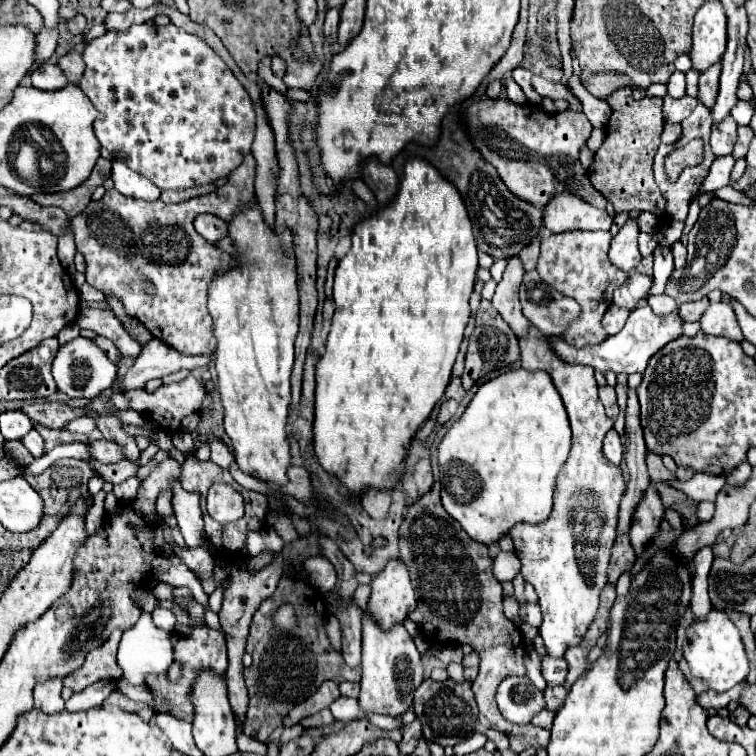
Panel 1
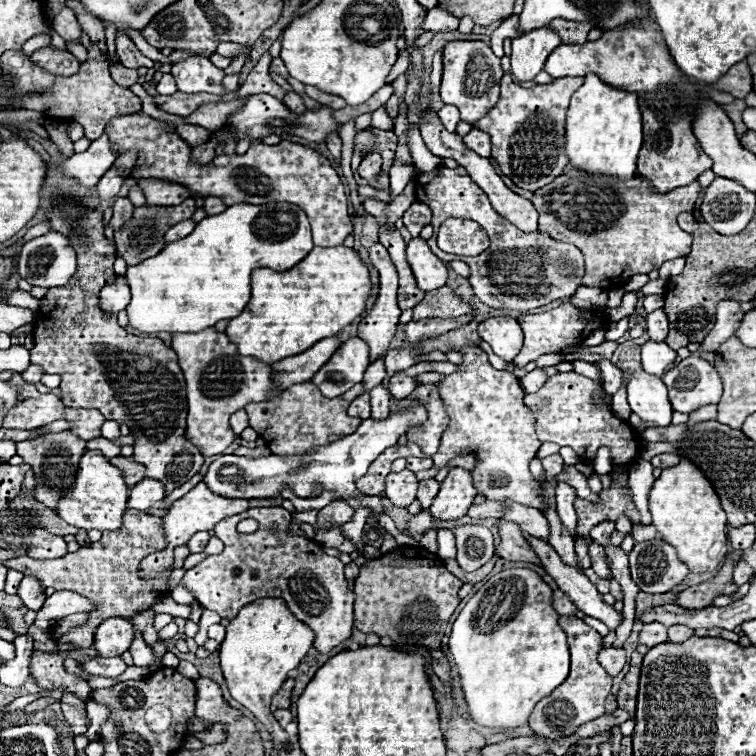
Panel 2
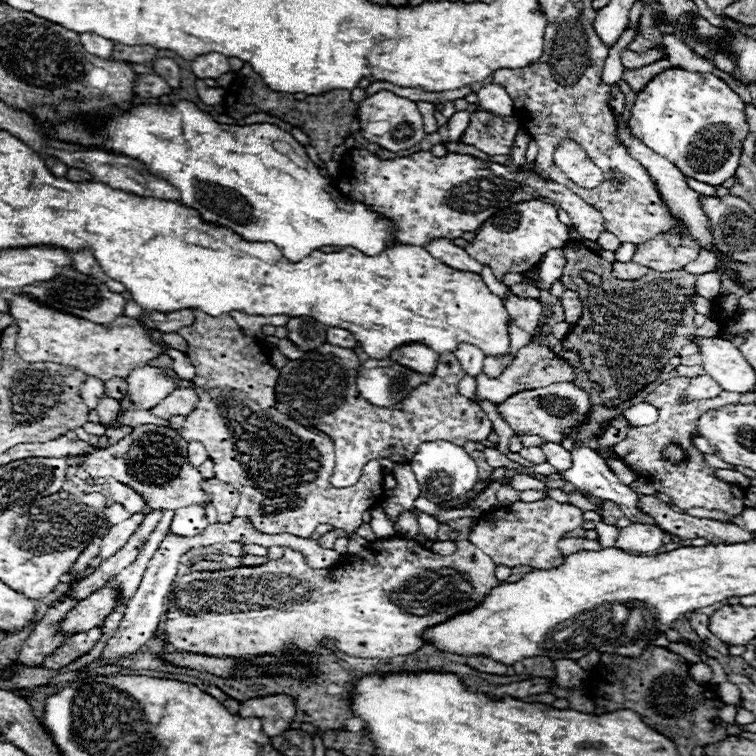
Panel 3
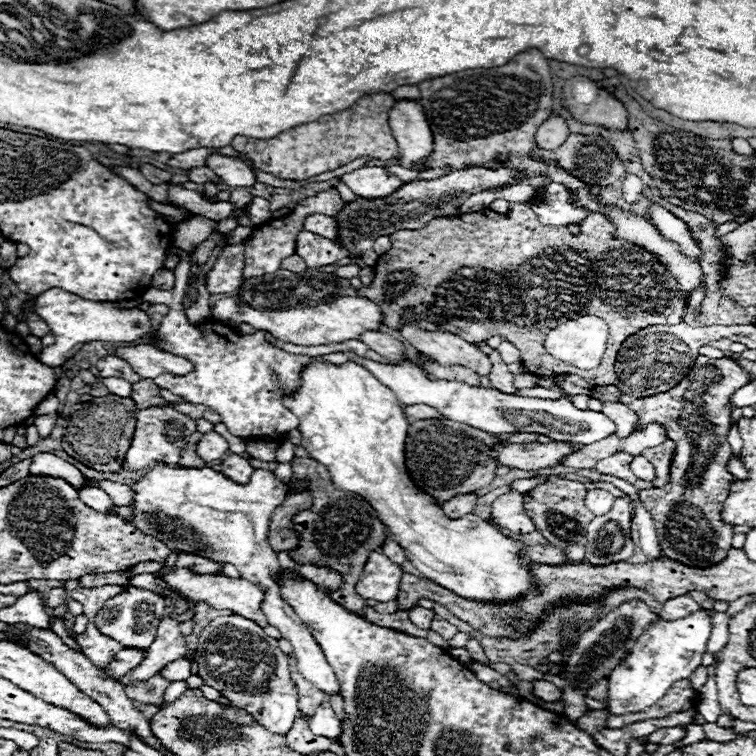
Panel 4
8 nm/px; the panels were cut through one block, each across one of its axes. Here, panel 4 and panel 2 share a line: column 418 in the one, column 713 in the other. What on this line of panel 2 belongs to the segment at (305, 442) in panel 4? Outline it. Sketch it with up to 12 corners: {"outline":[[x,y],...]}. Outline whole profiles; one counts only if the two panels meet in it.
{"outline":[[690,460],[648,492],[652,526],[692,574],[728,554],[726,514]]}

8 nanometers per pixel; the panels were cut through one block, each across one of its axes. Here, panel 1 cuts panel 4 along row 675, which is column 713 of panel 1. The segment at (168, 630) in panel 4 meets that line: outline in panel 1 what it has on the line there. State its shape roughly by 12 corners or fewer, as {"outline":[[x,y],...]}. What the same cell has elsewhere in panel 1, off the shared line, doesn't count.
{"outline":[[728,116],[712,126],[710,148],[716,158],[732,154],[736,122]]}

